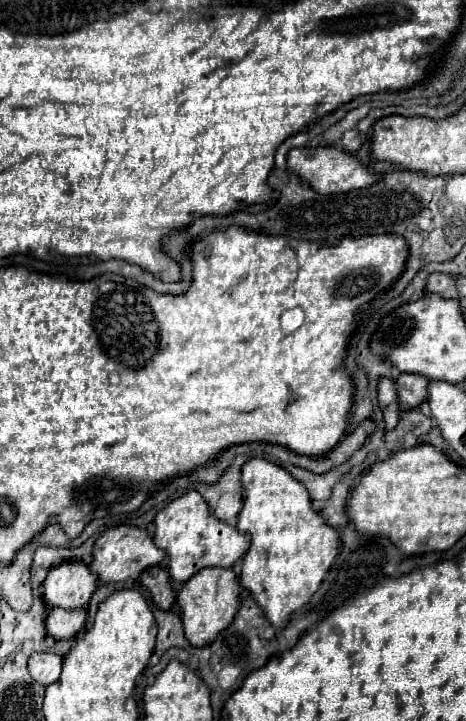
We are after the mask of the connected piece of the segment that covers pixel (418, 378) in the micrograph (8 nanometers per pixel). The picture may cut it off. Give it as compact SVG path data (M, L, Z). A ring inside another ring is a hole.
M402 373L398 377L398 397L402 401L402 407L414 409L428 401L428 383L428 377L416 373Z

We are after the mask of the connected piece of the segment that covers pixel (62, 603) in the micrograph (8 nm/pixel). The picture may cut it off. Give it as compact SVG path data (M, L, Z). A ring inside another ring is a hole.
M64 561L54 567L44 581L44 601L48 607L84 607L96 591L98 575L82 561Z

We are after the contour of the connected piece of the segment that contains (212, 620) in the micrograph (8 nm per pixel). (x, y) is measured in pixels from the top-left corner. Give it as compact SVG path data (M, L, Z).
M202 569L192 577L192 581L186 581L182 589L178 591L178 607L186 631L186 639L194 647L204 647L212 643L230 623L234 621L234 615L240 609L240 583L232 569Z

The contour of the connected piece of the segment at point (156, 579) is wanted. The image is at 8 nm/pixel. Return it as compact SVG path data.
M156 565L148 571L142 573L140 577L142 585L148 587L148 591L152 593L152 601L164 609L164 611L170 611L176 603L176 589L172 585L172 579L170 579L170 573L168 573L168 567L162 567L162 565Z

